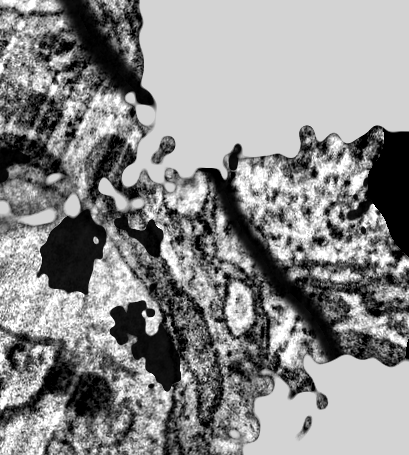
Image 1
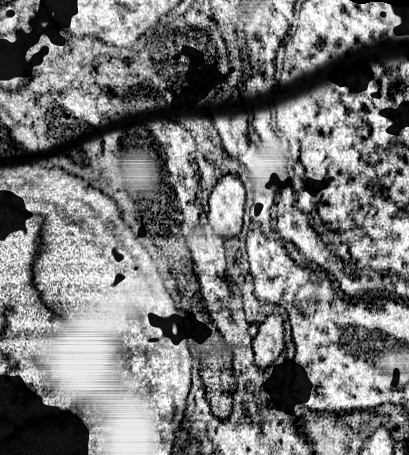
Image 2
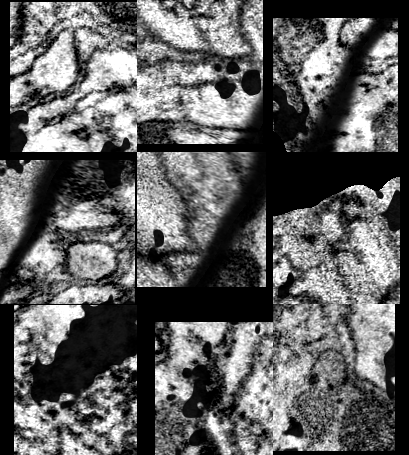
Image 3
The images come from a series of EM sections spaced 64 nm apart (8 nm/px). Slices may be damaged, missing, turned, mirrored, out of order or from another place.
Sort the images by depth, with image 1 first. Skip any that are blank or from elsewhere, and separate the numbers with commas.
1, 2, 3

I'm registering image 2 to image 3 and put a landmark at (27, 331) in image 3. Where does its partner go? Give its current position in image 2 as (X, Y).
(312, 169)

